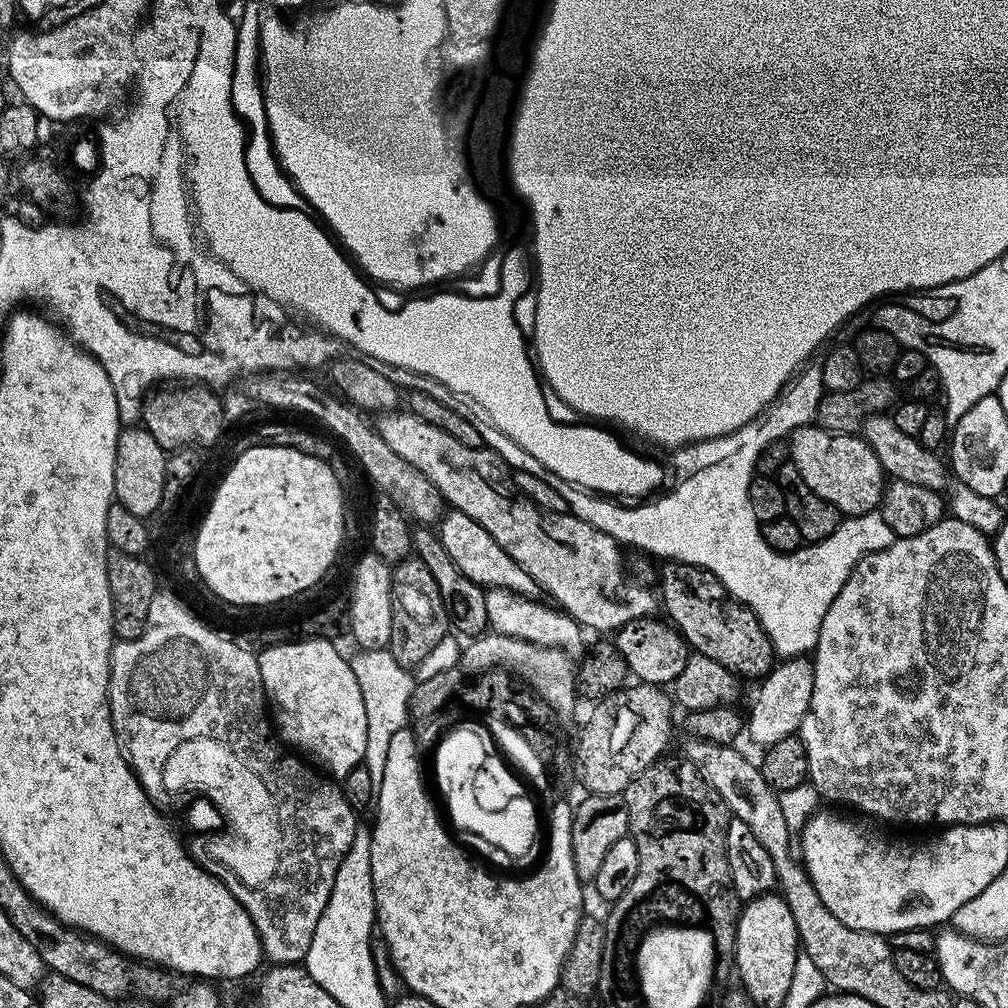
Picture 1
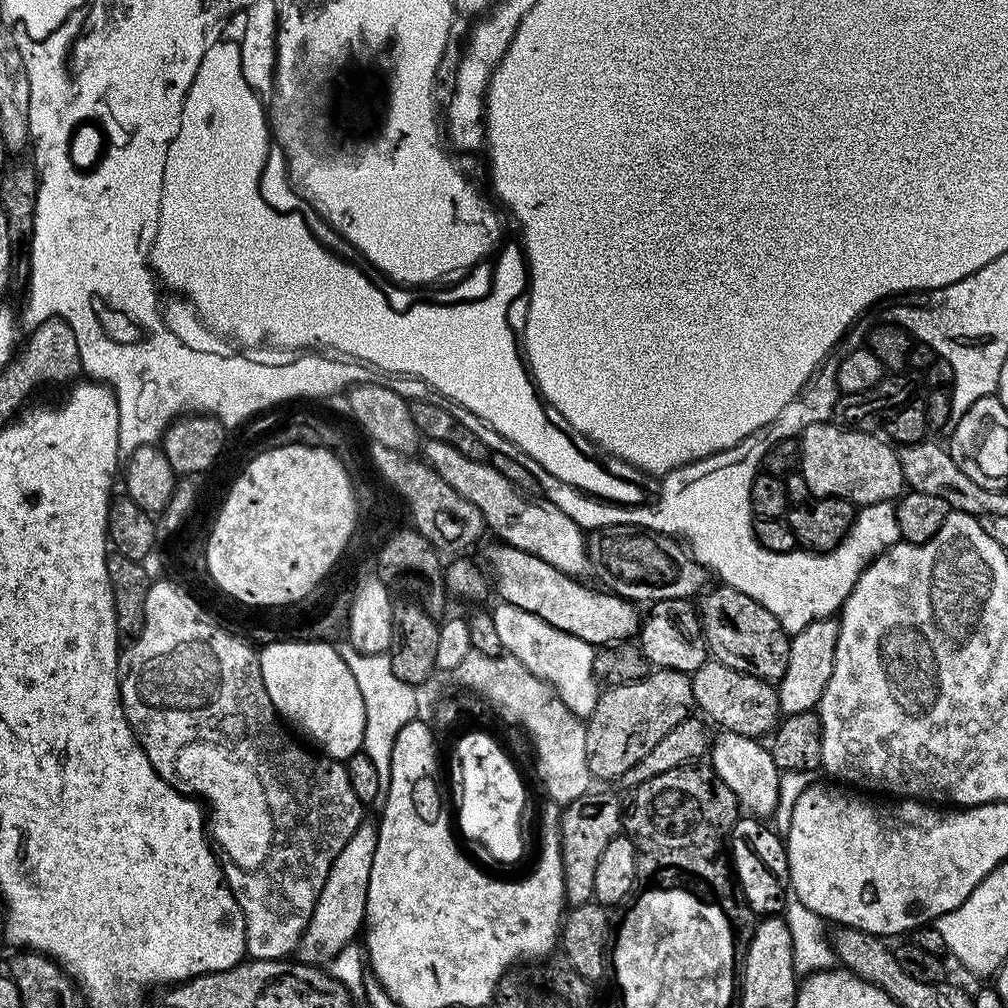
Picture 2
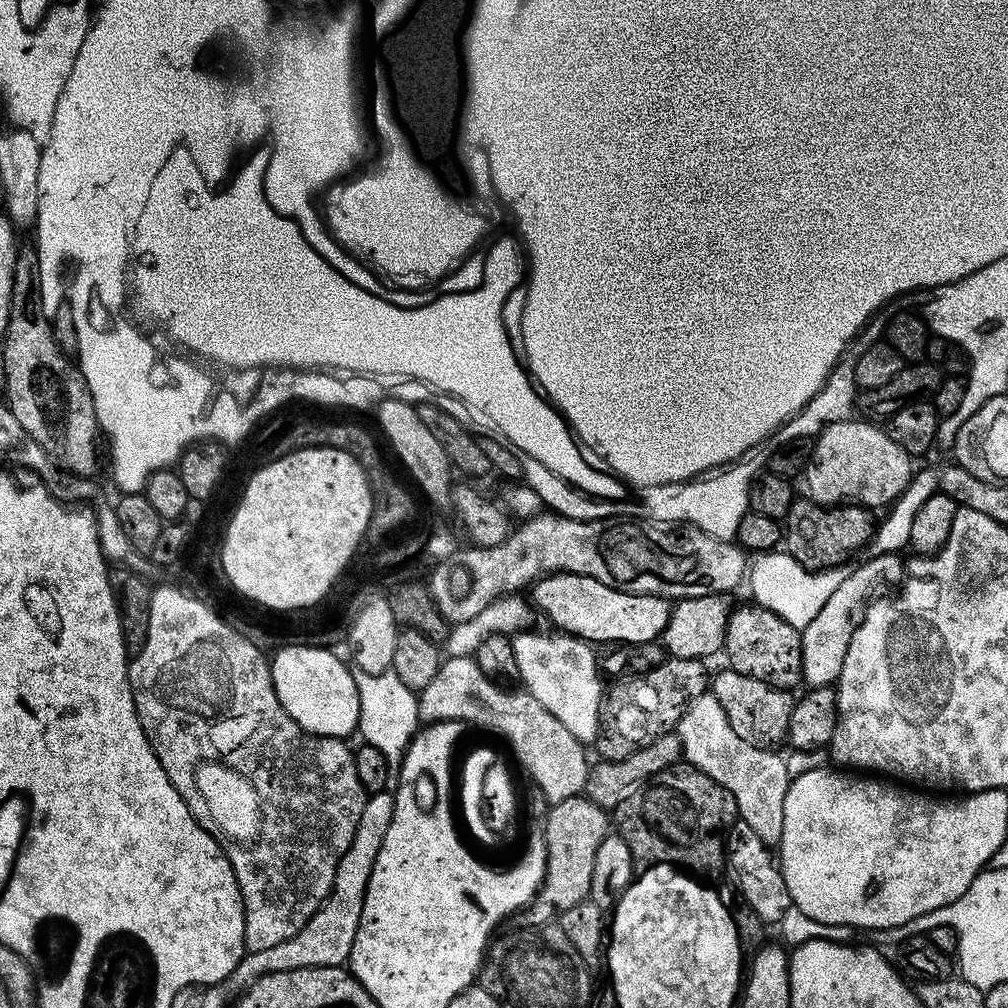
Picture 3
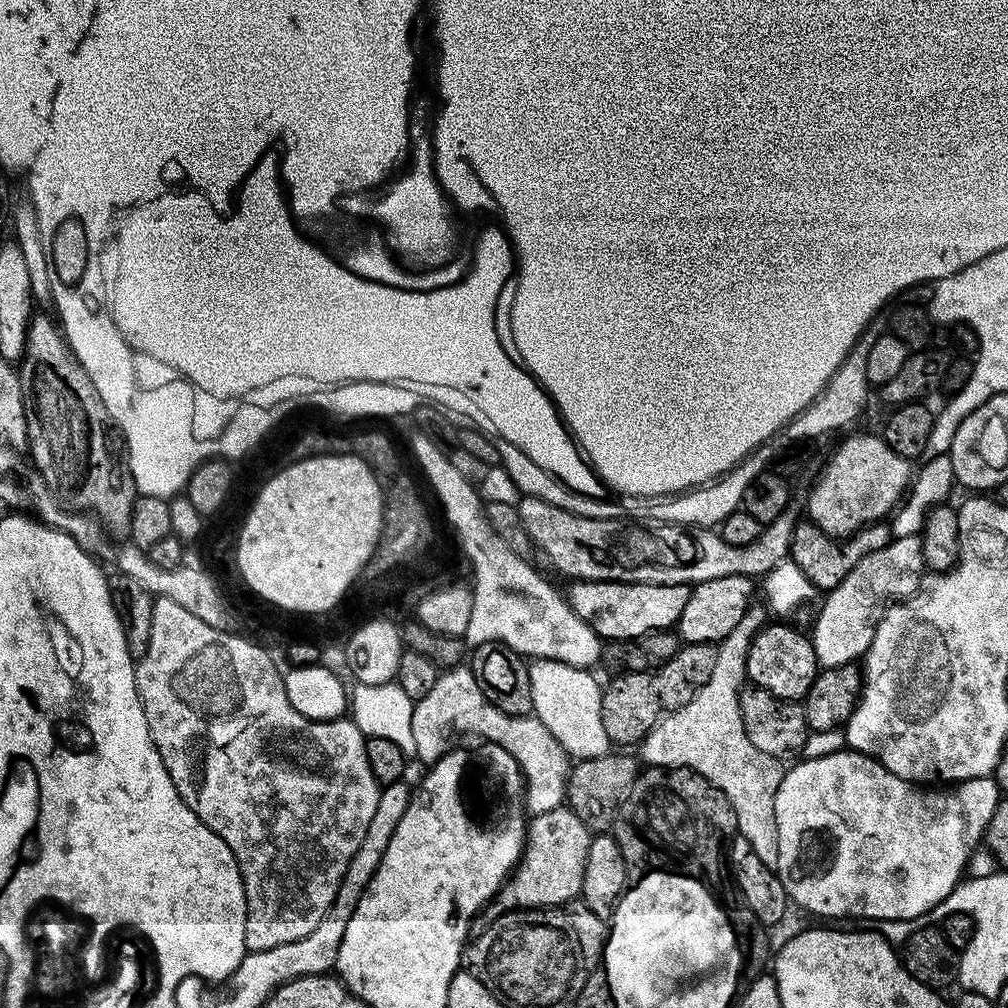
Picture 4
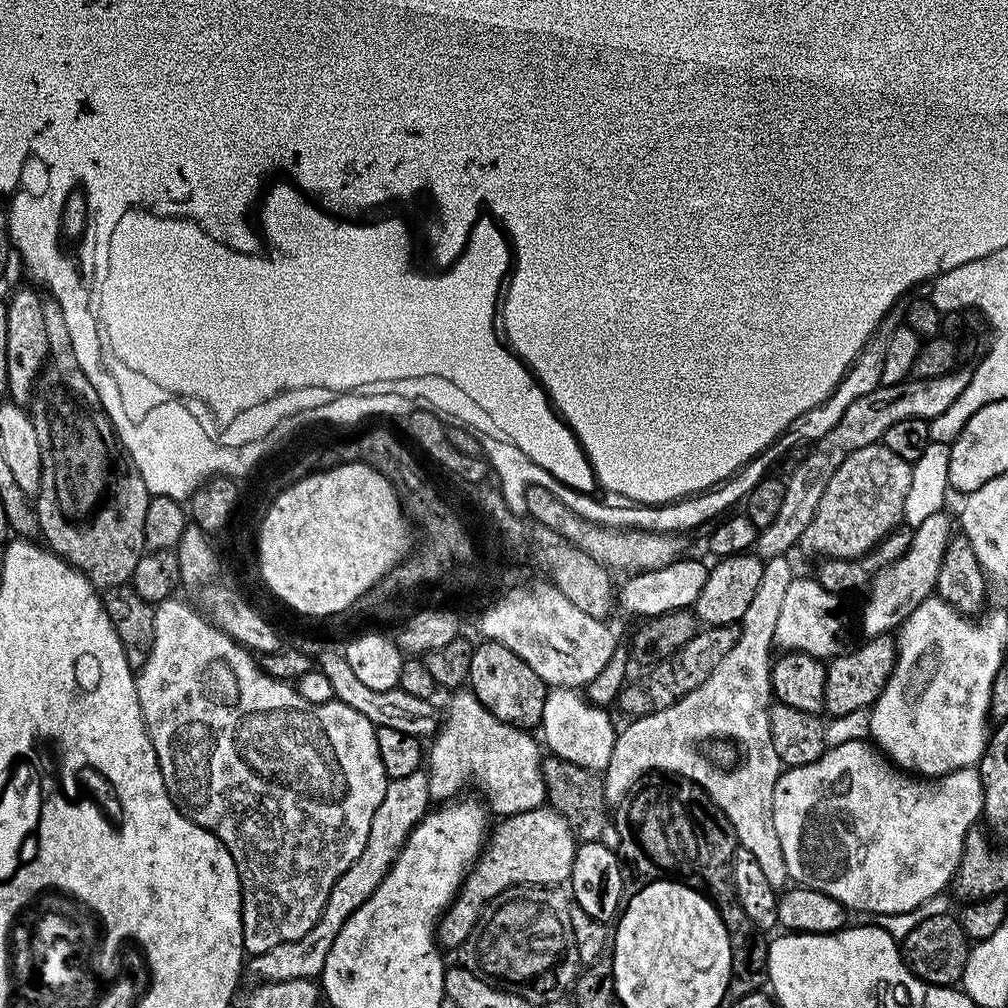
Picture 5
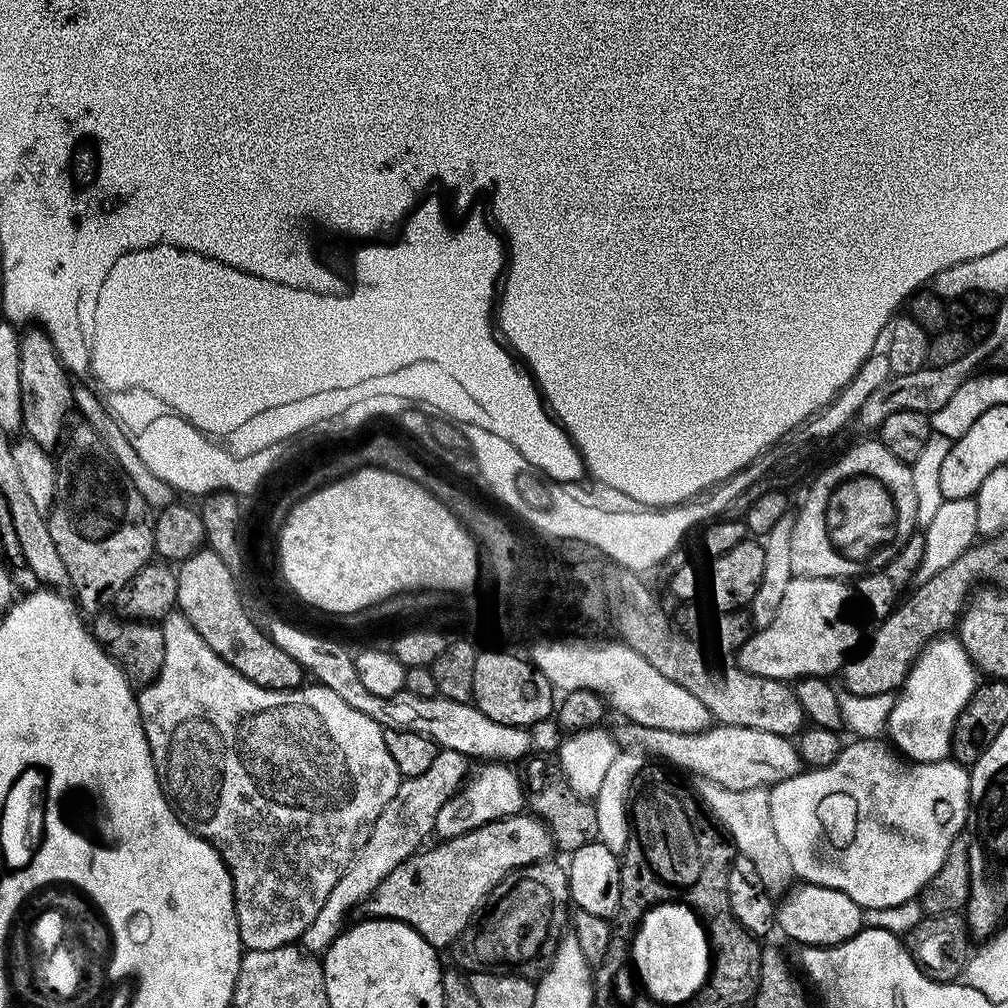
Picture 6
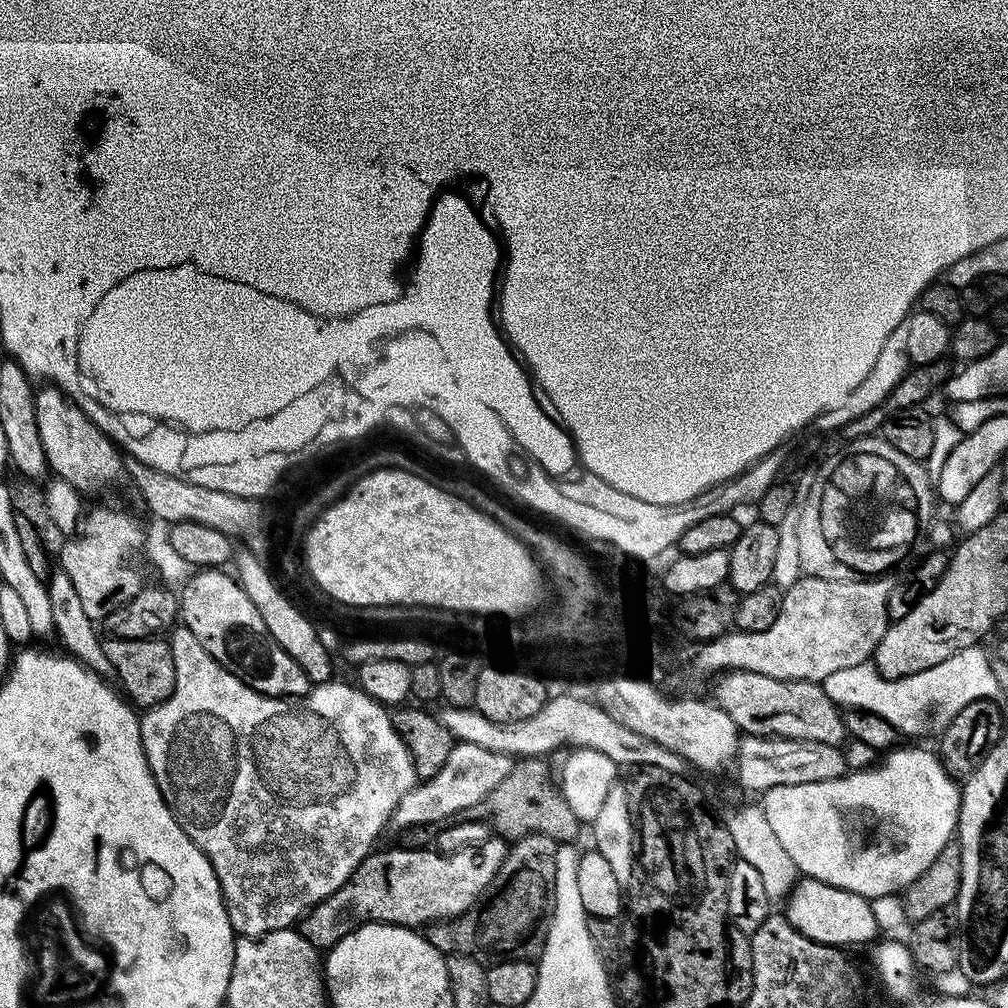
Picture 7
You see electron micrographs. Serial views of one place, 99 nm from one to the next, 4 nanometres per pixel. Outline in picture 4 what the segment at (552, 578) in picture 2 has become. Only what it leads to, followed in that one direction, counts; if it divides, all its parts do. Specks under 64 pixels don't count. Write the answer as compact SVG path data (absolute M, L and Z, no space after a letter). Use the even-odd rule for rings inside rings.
M581 580L571 586L566 599L574 614L608 642L636 642L649 633L671 629L679 621L690 591L687 584L619 584L613 580Z

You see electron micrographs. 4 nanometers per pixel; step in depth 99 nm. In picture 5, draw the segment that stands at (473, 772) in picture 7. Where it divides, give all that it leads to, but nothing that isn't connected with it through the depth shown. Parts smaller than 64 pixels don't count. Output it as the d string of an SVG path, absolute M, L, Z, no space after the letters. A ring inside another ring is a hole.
M420 769L414 774L406 775L388 781L386 795L382 803L374 812L370 822L370 833L367 834L366 848L350 866L350 870L343 872L338 882L331 887L326 906L319 916L318 922L294 942L284 942L282 946L274 946L274 950L266 950L262 954L251 957L246 964L246 972L260 982L269 980L290 981L292 979L315 979L323 972L326 955L330 952L338 931L349 920L349 916L366 903L374 890L384 880L385 875L392 868L398 854L408 841L410 833L428 814L432 802L429 790L427 771Z

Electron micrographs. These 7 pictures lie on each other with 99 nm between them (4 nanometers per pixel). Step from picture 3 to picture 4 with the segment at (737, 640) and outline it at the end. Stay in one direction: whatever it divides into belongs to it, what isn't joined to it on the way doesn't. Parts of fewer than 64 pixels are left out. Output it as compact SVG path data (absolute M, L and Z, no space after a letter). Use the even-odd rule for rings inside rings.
M768 622L752 637L752 645L746 658L746 668L747 679L755 687L770 690L770 694L783 700L803 701L810 686L816 680L818 671L812 637L807 631L799 632L788 624Z

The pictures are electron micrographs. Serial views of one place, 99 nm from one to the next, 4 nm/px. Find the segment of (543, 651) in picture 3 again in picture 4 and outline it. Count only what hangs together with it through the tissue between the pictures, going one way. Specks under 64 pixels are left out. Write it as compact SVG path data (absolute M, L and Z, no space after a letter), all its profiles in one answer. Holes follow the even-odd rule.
M533 659L528 664L530 690L532 691L532 712L536 719L558 738L558 742L569 757L589 760L607 756L610 741L606 726L602 726L602 684L599 684L587 668L575 668L557 660Z

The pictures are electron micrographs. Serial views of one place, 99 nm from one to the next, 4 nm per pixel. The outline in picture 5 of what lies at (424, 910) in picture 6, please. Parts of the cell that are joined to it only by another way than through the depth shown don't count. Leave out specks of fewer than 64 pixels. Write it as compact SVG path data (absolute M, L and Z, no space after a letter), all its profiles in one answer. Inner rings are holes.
M541 806L534 810L526 810L513 816L503 817L499 823L496 833L494 833L494 828L491 835L487 837L479 860L469 868L452 905L440 917L440 922L436 925L436 938L441 949L460 949L462 942L466 942L466 938L470 938L478 918L488 907L489 902L498 898L498 894L521 886L564 886L571 881L578 841L576 835L570 830L566 818L562 818L562 814L558 814L551 806Z

